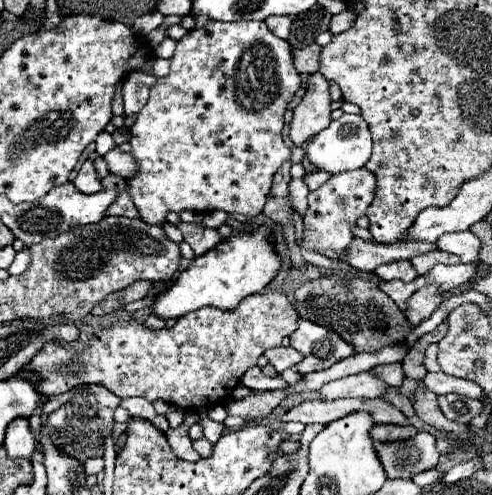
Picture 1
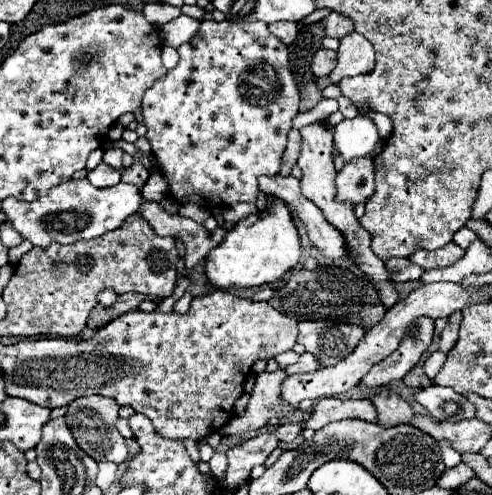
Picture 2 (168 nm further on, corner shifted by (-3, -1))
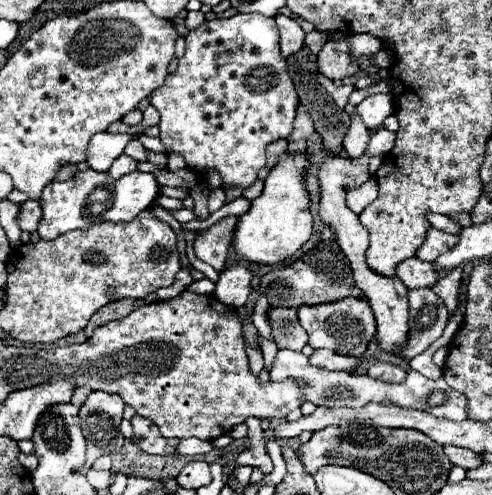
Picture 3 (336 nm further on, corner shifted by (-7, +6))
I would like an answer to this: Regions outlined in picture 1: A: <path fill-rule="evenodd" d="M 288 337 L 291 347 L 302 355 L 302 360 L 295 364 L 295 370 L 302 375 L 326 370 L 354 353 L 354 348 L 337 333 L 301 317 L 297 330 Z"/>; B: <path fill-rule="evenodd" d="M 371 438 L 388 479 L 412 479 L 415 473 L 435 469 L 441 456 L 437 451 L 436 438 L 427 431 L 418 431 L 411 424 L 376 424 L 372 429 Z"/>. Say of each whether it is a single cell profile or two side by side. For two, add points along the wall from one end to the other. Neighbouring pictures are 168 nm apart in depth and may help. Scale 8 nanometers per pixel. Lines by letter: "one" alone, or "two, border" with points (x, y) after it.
A: one
B: two, border (418, 431), (413, 437), (408, 439), (387, 443), (374, 441)

